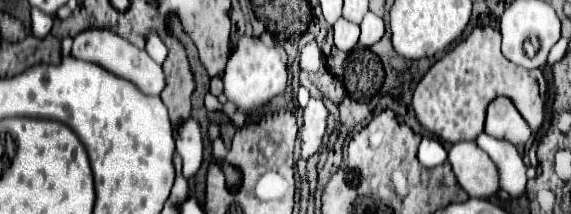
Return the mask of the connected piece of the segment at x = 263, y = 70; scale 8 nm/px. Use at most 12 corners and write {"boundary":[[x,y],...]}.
{"boundary":[[241,35],[223,93],[241,113],[287,87],[279,47]]}

